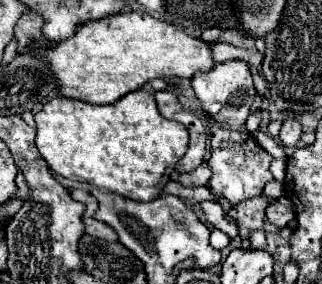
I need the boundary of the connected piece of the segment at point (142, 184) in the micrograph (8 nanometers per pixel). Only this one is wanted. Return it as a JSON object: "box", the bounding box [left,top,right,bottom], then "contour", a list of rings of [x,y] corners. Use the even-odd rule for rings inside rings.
{"box":[34,89,188,201],"contour":[[[138,89],[112,105],[90,105],[62,95],[52,97],[34,115],[36,147],[48,167],[71,180],[88,181],[93,186],[128,199],[152,201],[168,183],[168,173],[184,157],[188,131],[158,113],[154,93]]]}

